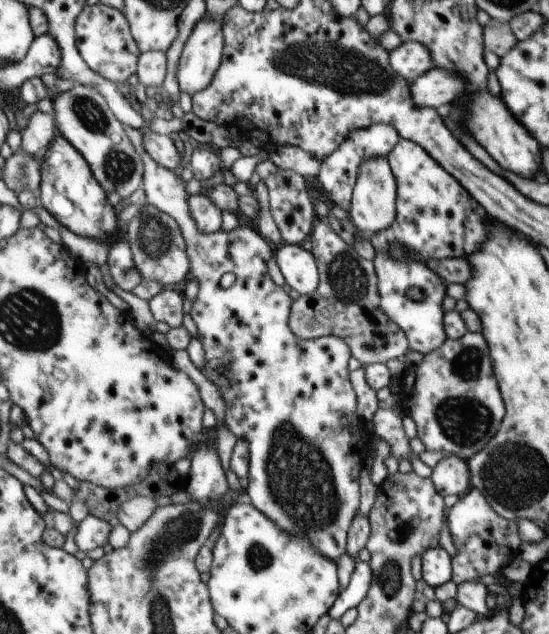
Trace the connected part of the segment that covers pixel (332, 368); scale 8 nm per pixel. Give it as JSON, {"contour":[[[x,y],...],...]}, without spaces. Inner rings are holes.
{"contour":[[[131,126],[127,132],[146,162],[143,188],[148,203],[175,217],[187,238],[188,255],[192,261],[190,279],[196,279],[199,284],[190,314],[204,347],[204,369],[201,372],[218,387],[224,399],[228,429],[236,439],[248,443],[249,472],[244,484],[247,502],[280,525],[280,529],[304,535],[322,557],[336,561],[346,549],[346,533],[356,517],[360,499],[358,477],[364,459],[370,455],[370,442],[364,439],[367,428],[358,415],[358,395],[352,390],[348,378],[351,347],[338,336],[300,338],[290,325],[290,295],[266,273],[264,261],[272,257],[266,239],[248,229],[244,220],[232,231],[220,229],[214,233],[202,233],[192,219],[188,182],[181,178],[181,174],[160,165],[146,151],[146,133]],[[226,273],[234,273],[236,277],[227,289],[220,285],[220,279]]]}

